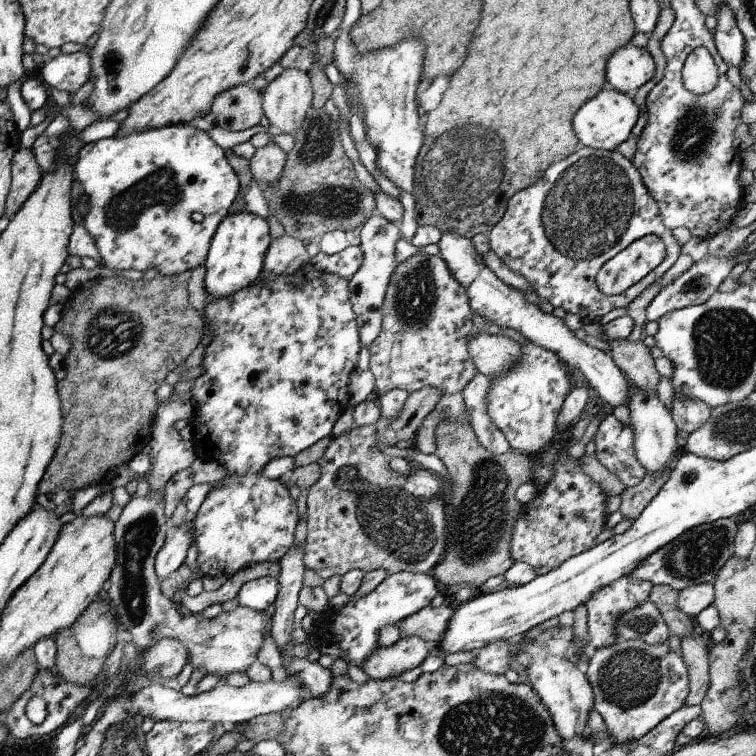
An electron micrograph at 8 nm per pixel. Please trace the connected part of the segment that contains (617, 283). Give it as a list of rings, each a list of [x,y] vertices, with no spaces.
[[[644,235],[600,267],[596,277],[597,285],[606,296],[622,294],[658,267],[662,255],[661,238]]]

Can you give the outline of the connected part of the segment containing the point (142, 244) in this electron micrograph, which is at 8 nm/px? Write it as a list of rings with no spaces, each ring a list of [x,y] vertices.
[[[188,123],[84,144],[78,152],[75,181],[81,183],[89,202],[84,226],[95,238],[105,266],[142,272],[154,268],[162,276],[179,275],[205,264],[214,233],[240,190],[224,149],[206,131]]]

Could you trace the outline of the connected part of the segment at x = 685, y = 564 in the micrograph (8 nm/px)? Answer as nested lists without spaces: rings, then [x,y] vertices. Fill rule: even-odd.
[[[727,518],[687,530],[667,546],[662,546],[651,556],[643,558],[642,562],[627,574],[627,577],[650,581],[653,585],[671,586],[678,592],[692,585],[712,583],[719,568],[735,554],[734,539],[737,526],[735,518]]]

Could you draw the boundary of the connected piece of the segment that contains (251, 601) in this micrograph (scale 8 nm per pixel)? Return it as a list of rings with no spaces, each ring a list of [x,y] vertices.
[[[261,577],[243,584],[236,598],[243,607],[264,611],[275,602],[279,587],[275,578]]]

